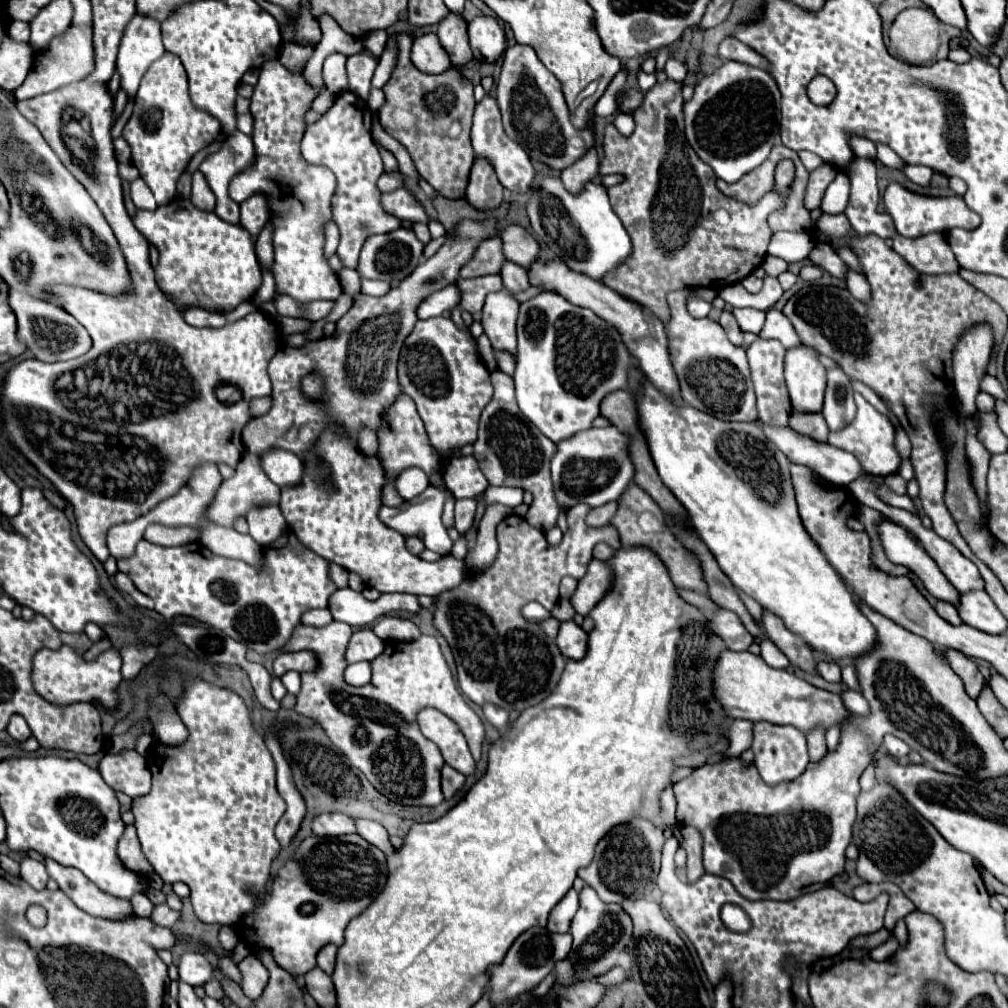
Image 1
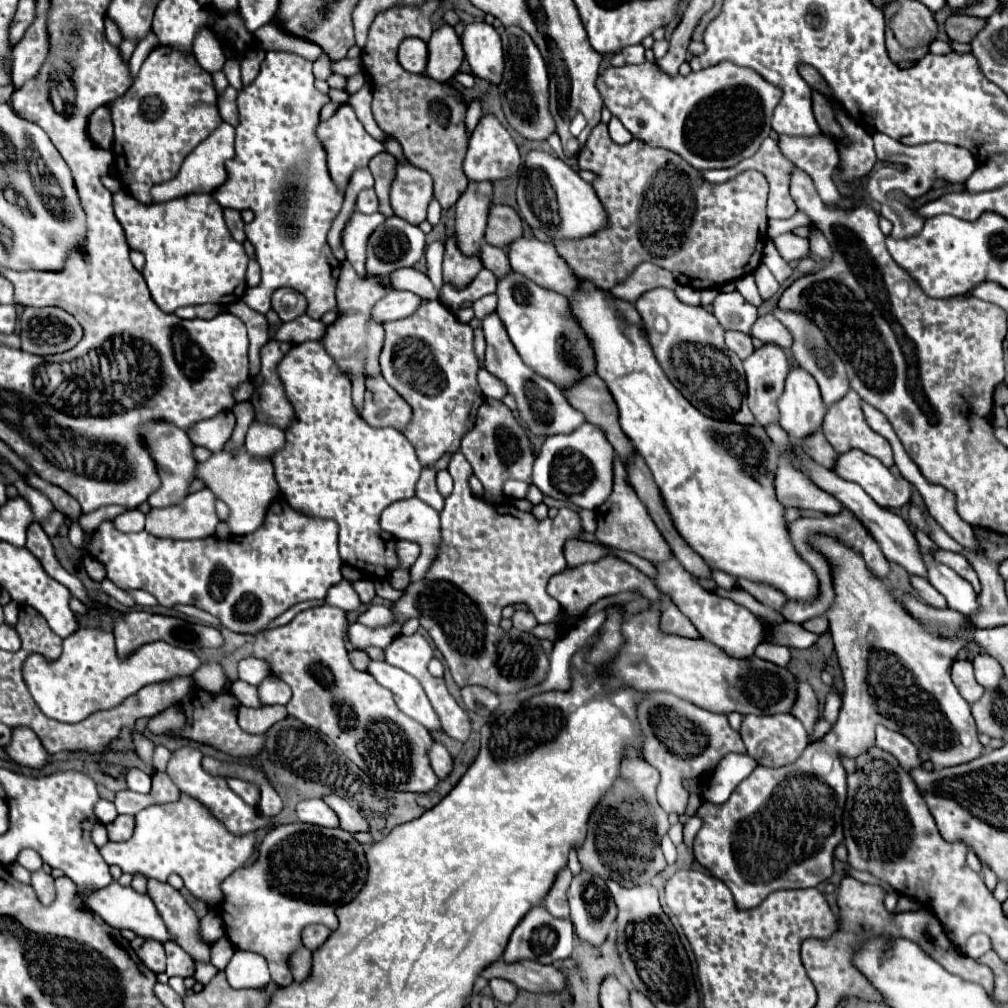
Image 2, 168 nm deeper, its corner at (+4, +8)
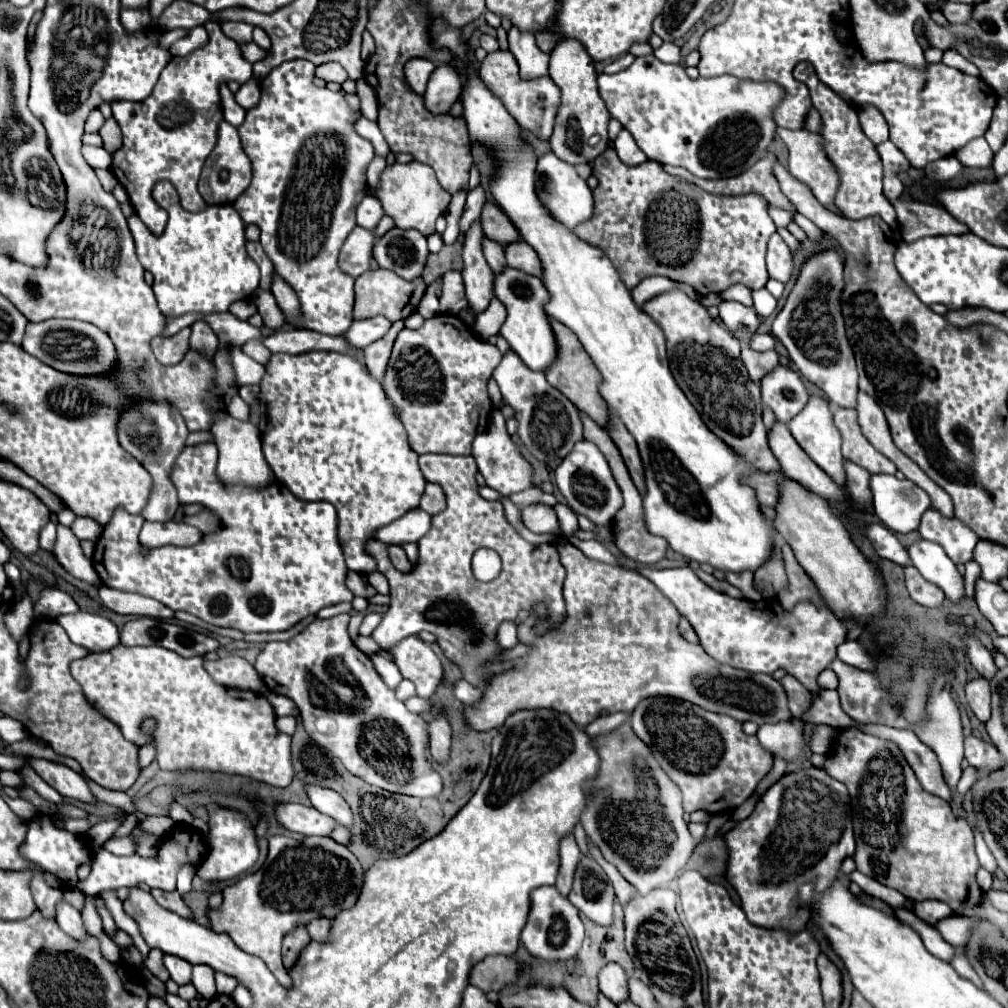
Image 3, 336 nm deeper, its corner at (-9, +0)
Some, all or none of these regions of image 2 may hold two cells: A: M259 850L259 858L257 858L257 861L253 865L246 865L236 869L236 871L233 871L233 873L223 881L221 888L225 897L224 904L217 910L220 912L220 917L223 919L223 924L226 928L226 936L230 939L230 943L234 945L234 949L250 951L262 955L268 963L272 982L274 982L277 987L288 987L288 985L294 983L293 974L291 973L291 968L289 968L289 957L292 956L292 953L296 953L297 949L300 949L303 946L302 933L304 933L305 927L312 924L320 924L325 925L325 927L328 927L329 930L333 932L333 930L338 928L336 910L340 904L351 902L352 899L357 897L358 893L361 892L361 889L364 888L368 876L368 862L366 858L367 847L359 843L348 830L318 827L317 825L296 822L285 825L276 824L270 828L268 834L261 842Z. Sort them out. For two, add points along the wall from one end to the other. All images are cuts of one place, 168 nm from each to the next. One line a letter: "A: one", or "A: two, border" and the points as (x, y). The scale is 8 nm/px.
A: one

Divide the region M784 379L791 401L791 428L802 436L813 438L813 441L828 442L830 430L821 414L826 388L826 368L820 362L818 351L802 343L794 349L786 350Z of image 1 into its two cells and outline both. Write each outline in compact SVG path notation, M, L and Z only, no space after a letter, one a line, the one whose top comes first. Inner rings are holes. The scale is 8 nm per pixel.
M802 343L794 349L786 350L784 379L791 401L791 414L821 412L826 388L826 368L821 364L817 350Z
M821 412L792 414L790 426L794 432L813 438L813 441L828 442L830 430Z

